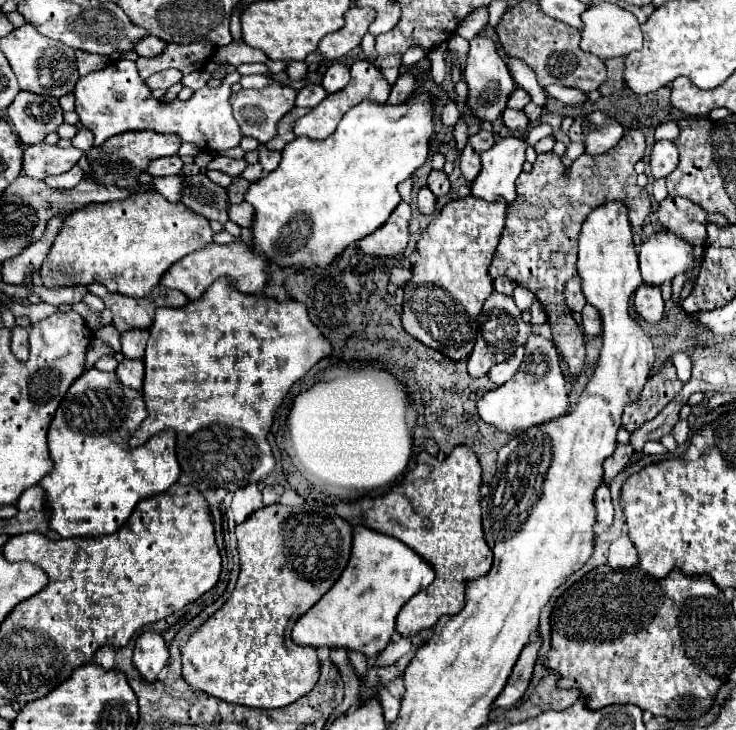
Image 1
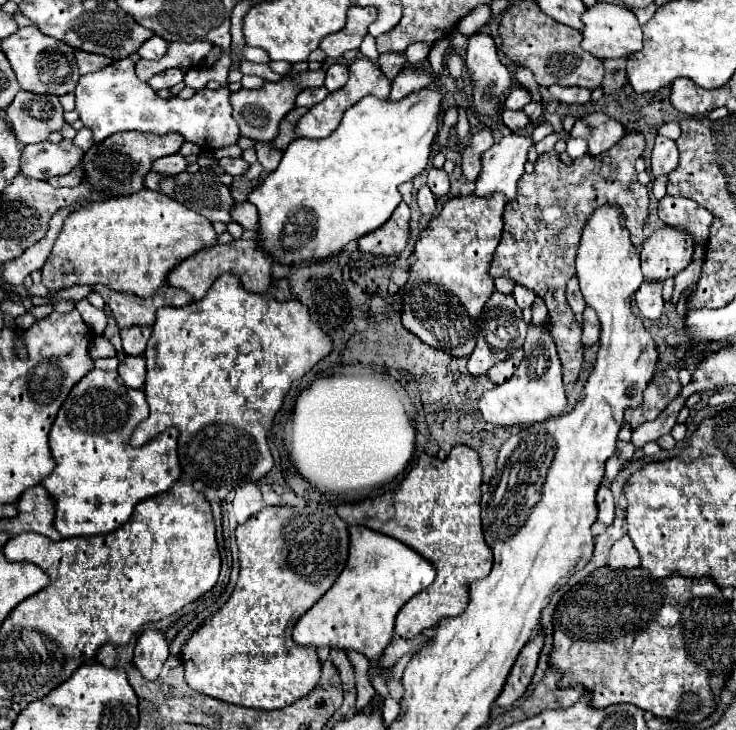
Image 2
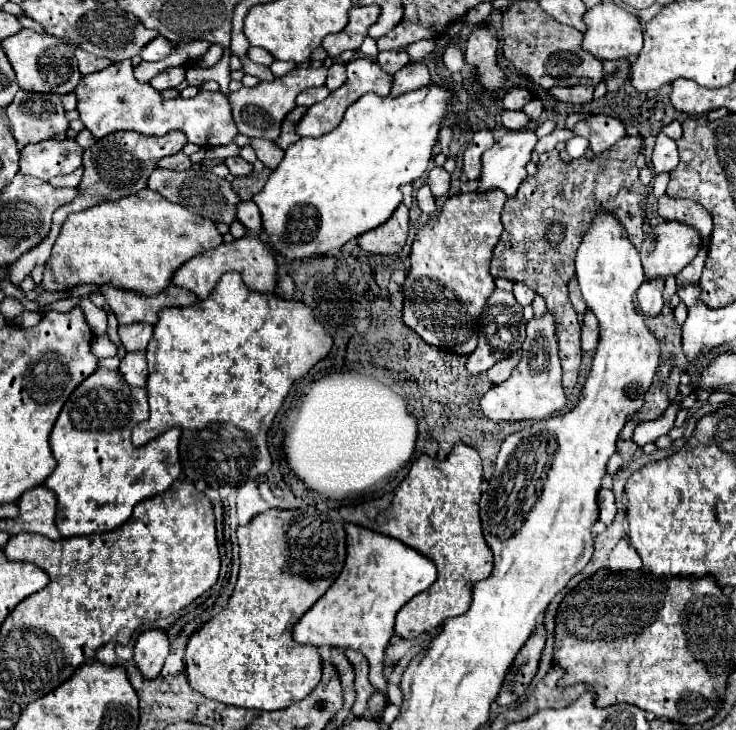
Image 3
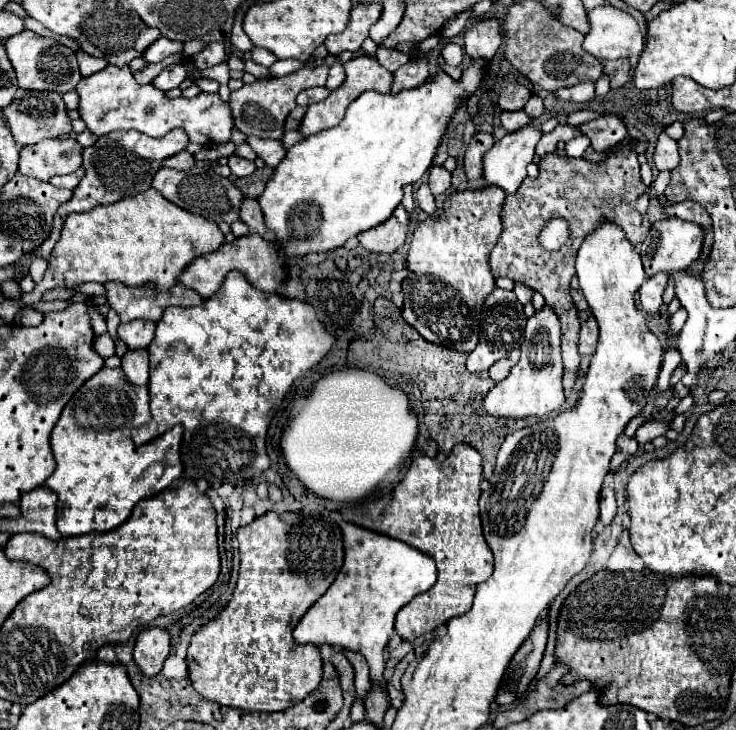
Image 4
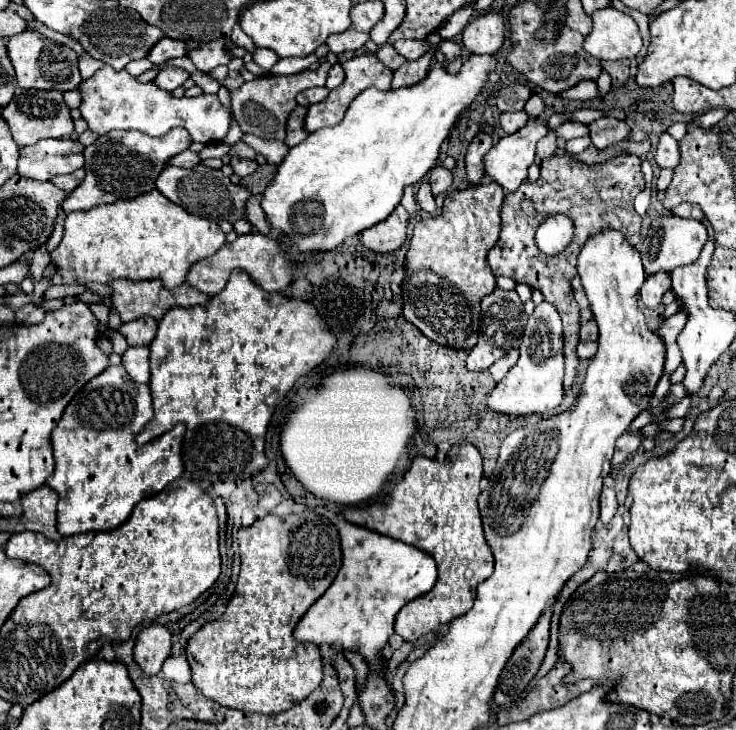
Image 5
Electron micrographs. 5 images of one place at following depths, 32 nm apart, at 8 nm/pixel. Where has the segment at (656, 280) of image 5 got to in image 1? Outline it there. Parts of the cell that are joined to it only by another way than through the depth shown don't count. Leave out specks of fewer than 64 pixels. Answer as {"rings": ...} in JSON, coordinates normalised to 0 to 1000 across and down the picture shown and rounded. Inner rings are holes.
{"rings":[[[872,389],[861,403],[861,419],[864,427],[883,444],[891,444],[899,438],[902,430],[902,411],[897,405],[897,392],[880,392]]]}

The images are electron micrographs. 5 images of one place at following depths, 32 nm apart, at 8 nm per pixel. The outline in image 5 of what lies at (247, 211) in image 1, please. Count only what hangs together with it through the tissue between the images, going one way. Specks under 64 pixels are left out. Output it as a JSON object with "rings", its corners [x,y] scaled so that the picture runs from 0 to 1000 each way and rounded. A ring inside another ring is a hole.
{"rings":[[[348,266],[348,268],[342,268],[342,274],[337,277],[334,301],[337,301],[337,304],[345,310],[345,315],[348,315],[348,318],[356,318],[356,321],[367,321],[367,318],[370,318],[370,310],[367,310],[364,299],[361,299],[361,293],[359,293],[356,282],[353,282],[356,270],[356,266]]]}

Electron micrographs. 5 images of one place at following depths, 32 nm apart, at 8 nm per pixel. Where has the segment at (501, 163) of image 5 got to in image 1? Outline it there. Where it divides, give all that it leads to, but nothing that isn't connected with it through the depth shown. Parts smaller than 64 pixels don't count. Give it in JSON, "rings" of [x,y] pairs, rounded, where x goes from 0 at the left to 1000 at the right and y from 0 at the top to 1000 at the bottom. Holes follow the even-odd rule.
{"rings":[[[688,186],[655,211],[655,233],[641,249],[641,268],[663,277],[679,268],[693,279],[701,274],[701,244],[715,222],[717,195],[712,189]]]}

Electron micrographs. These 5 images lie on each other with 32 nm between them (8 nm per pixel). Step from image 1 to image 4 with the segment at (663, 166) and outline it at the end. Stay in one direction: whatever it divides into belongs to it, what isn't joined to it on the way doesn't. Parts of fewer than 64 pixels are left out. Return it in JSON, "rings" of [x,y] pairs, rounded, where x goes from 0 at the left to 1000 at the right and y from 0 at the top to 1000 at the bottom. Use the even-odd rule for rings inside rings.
{"rings":[[[897,184],[889,205],[889,222],[894,233],[916,233],[924,222],[921,214],[921,195],[913,192],[908,184]]]}

